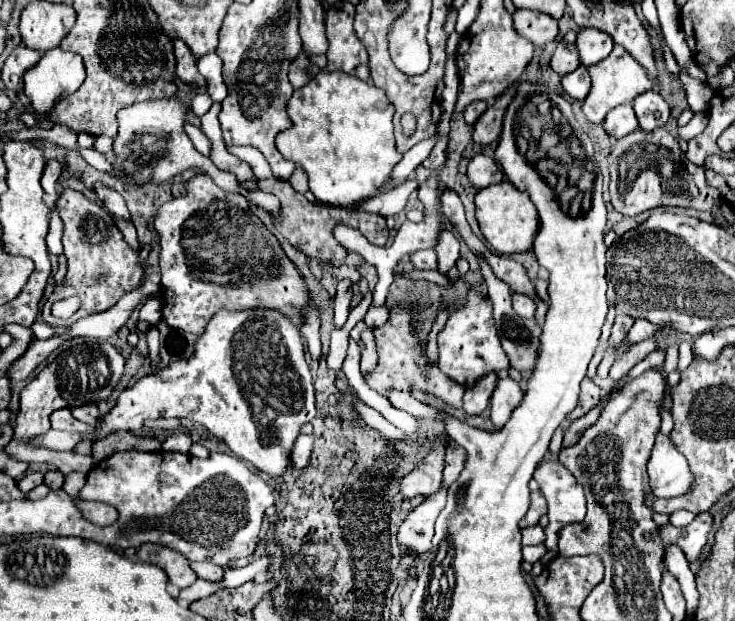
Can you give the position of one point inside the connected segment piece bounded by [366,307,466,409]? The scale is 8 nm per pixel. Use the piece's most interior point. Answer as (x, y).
(402, 365)

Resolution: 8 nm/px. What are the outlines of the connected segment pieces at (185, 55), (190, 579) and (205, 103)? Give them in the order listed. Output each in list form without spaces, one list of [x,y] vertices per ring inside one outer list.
[[[180,39],[174,41],[174,53],[176,53],[176,75],[186,81],[186,83],[194,83],[194,85],[200,85],[204,87],[206,85],[206,79],[198,73],[198,59],[192,55],[192,51],[188,51],[188,45],[182,43]]]
[[[146,543],[146,545],[142,545],[138,549],[138,557],[140,557],[140,561],[154,563],[160,569],[164,569],[166,575],[168,575],[168,579],[170,579],[170,583],[178,585],[180,589],[190,587],[198,579],[196,573],[190,569],[188,559],[184,555],[168,549],[168,547]]]
[[[197,94],[191,100],[190,109],[194,114],[201,117],[210,109],[212,104],[213,101],[208,94]]]

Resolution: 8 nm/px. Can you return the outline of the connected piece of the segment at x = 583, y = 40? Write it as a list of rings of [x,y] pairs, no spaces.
[[[580,29],[576,37],[576,47],[580,51],[582,65],[590,67],[602,59],[606,59],[614,47],[612,37],[608,33],[596,31],[596,29]]]

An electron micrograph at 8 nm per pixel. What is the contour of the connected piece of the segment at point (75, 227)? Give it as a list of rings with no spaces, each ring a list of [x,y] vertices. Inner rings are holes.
[[[64,191],[56,201],[56,209],[66,225],[62,243],[64,243],[64,255],[68,257],[68,273],[64,277],[64,285],[56,284],[51,296],[44,303],[42,319],[52,327],[70,327],[82,317],[108,311],[108,307],[114,307],[122,295],[134,291],[142,283],[142,277],[146,273],[146,263],[140,261],[138,249],[126,245],[124,235],[120,233],[112,217],[102,207],[88,201],[82,193]],[[94,271],[108,271],[108,277],[104,281],[96,281]],[[72,295],[78,295],[82,299],[82,307],[70,319],[52,317],[50,307],[55,302]]]

